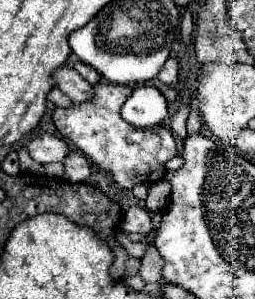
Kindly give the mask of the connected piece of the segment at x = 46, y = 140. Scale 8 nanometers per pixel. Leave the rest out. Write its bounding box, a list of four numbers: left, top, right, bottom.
[25,134,71,164]

